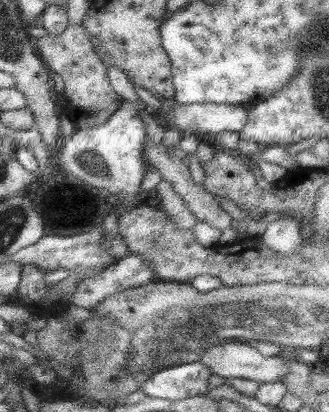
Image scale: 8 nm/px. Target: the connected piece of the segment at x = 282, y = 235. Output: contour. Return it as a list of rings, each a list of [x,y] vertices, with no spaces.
[[[283,215],[273,216],[267,220],[267,225],[259,236],[259,240],[267,248],[283,256],[295,254],[295,250],[303,242],[299,234],[298,221]]]

